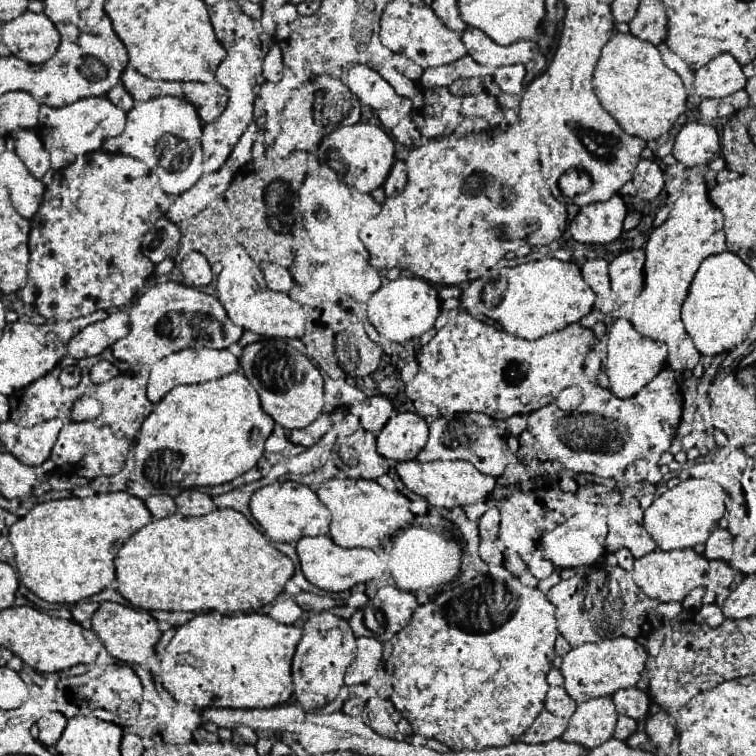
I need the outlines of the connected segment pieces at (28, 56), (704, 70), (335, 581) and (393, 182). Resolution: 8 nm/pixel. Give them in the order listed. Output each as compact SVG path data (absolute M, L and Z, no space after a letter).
M25 11L17 19L5 23L1 39L15 57L35 65L45 63L59 47L59 33L53 21L33 11Z
M717 55L695 71L691 95L697 99L723 99L745 87L745 77L731 55Z
M313 535L305 539L297 539L295 543L303 575L309 579L311 585L323 589L323 591L347 591L355 587L357 583L367 583L371 579L377 579L383 575L385 565L371 549L345 549L333 543L329 535Z
M395 161L389 175L385 177L385 181L381 183L381 187L385 189L387 195L393 195L397 191L403 189L403 185L407 183L407 173L405 173L405 163L403 161Z

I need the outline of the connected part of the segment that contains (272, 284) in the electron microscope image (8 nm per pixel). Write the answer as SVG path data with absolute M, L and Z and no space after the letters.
M267 263L263 267L263 275L265 275L265 283L269 289L273 291L281 291L281 293L287 293L291 287L293 287L293 281L291 281L291 275L285 267L281 267L279 263Z

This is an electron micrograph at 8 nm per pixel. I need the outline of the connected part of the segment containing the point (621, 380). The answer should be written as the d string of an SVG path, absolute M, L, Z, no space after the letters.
M615 321L607 333L609 343L607 343L607 361L605 361L605 371L611 383L611 391L625 399L637 395L641 387L645 387L665 365L667 359L667 347L659 341L647 339L639 335L629 321Z

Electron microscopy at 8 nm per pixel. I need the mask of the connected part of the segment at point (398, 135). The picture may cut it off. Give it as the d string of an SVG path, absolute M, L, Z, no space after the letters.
M401 117L397 121L397 127L391 129L391 135L396 143L404 146L412 146L417 139L421 138L419 130L409 117Z

